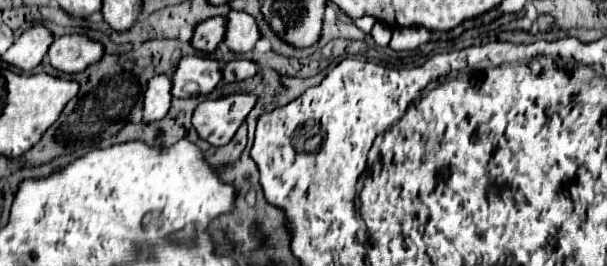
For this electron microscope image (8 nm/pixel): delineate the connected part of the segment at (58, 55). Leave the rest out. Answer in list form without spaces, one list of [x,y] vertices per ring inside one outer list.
[[[63,35],[49,47],[49,61],[57,71],[79,73],[103,57],[103,43],[87,35]]]

